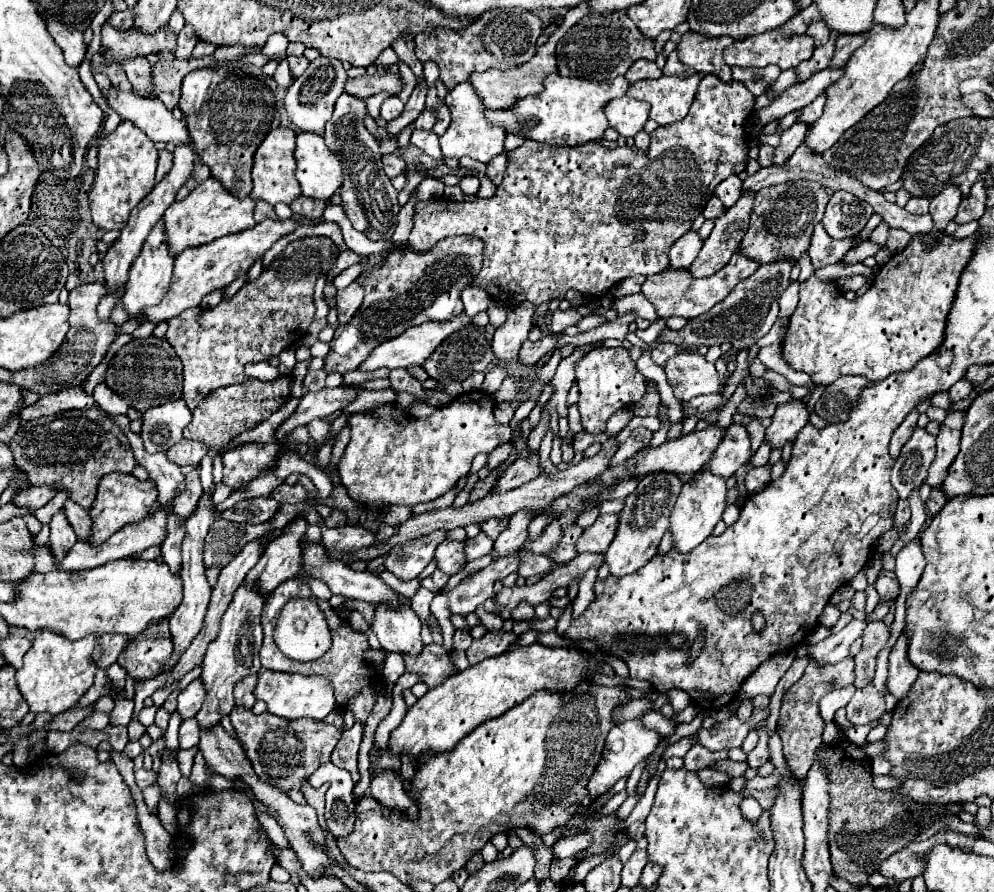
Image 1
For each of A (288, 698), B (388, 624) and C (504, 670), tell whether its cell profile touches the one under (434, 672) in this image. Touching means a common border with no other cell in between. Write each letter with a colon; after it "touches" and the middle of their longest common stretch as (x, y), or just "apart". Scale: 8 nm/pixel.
A: apart
B: touches (414, 655)
C: touches (442, 681)

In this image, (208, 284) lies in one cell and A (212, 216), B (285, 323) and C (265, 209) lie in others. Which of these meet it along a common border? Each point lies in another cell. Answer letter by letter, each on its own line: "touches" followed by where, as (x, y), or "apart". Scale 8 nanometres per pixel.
A: touches (215, 239)
B: touches (182, 312)
C: touches (265, 218)

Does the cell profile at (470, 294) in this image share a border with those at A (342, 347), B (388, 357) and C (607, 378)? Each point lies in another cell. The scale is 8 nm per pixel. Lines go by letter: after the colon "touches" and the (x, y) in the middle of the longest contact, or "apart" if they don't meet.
A: touches (460, 296)
B: touches (466, 314)
C: apart

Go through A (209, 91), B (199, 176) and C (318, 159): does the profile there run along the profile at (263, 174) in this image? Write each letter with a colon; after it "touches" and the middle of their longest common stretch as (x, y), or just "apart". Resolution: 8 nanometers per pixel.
A: touches (252, 161)
B: apart
C: touches (295, 165)

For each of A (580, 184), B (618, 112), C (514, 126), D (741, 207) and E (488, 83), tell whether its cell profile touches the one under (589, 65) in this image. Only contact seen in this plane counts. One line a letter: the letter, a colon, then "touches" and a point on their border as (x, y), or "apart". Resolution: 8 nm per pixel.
A: apart
B: apart
C: touches (588, 79)
D: apart
E: touches (555, 51)

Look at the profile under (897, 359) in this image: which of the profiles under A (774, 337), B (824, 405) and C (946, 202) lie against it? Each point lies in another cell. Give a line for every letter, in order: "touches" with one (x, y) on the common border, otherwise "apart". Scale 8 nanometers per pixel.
A: touches (786, 331)
B: touches (851, 374)
C: touches (932, 241)

